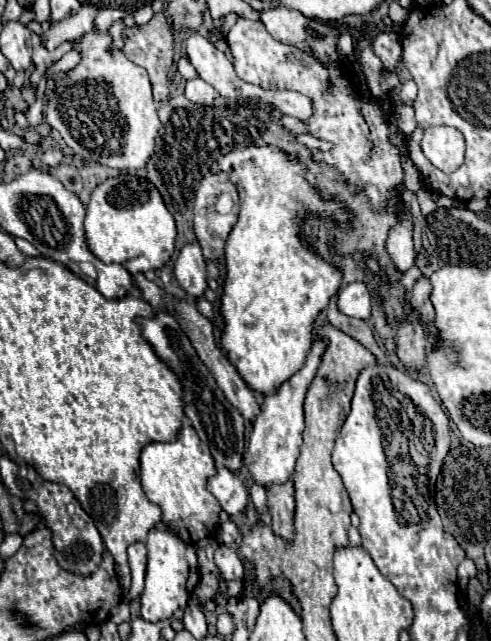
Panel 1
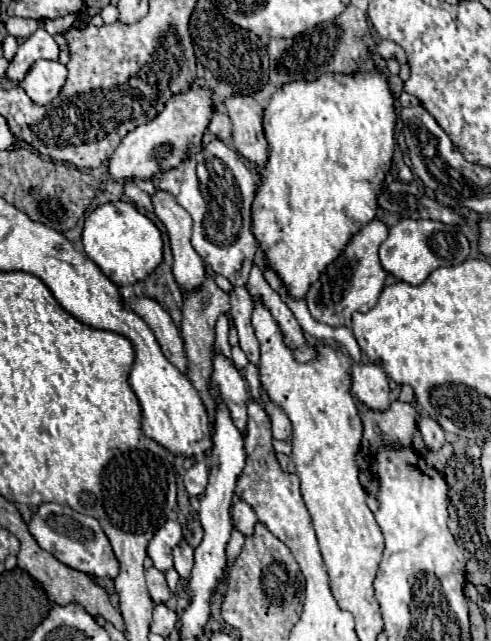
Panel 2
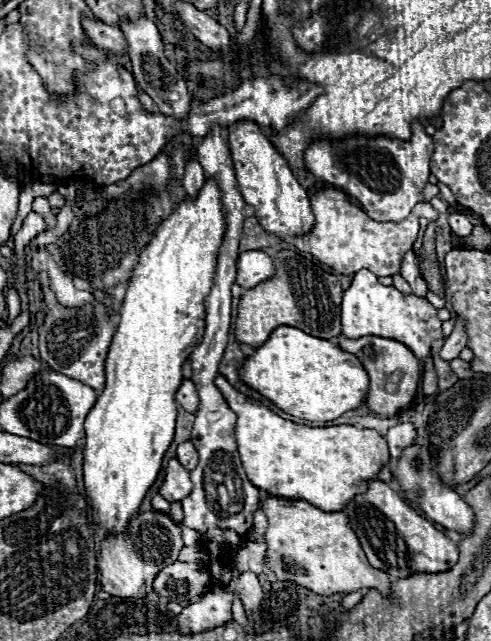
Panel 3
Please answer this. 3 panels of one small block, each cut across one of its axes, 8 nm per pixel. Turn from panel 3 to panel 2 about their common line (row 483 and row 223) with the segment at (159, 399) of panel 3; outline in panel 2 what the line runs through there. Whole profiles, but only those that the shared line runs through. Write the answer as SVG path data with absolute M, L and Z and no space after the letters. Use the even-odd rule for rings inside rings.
M108 202L86 216L82 244L86 256L118 286L144 280L162 262L162 232L130 202Z

